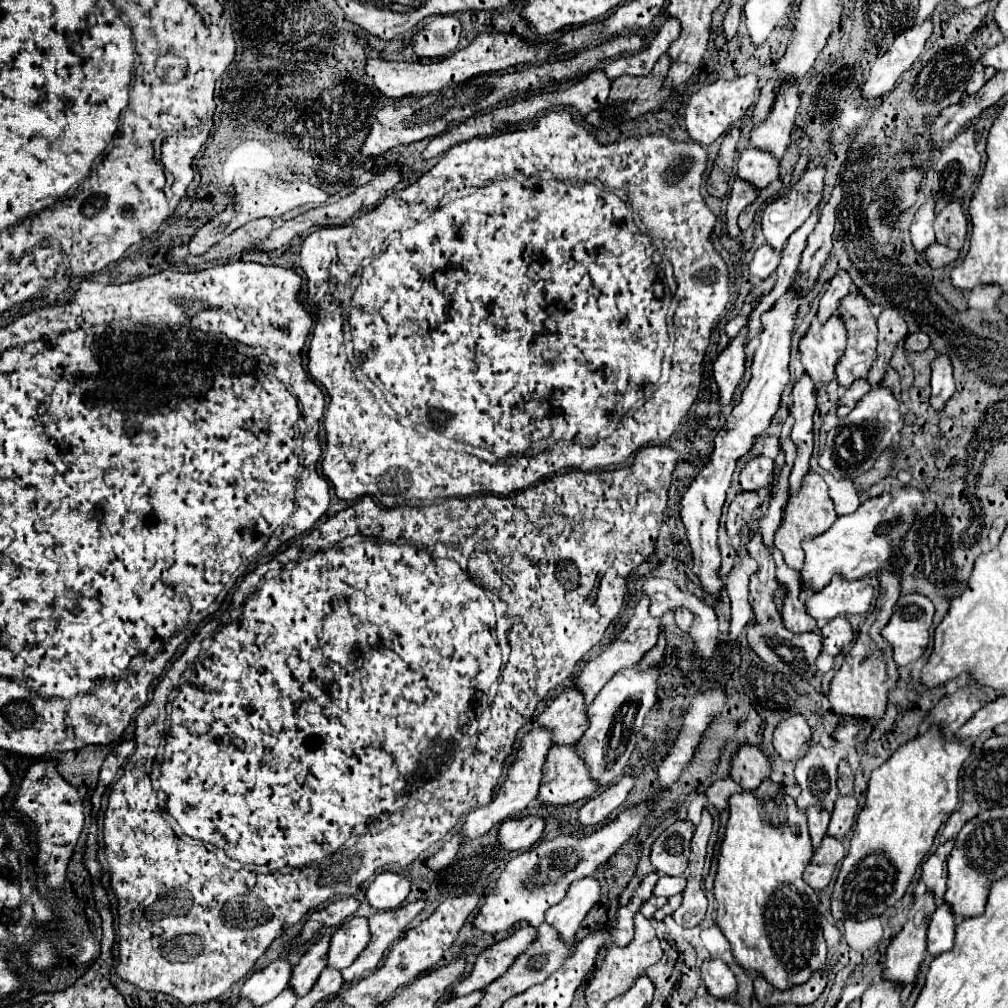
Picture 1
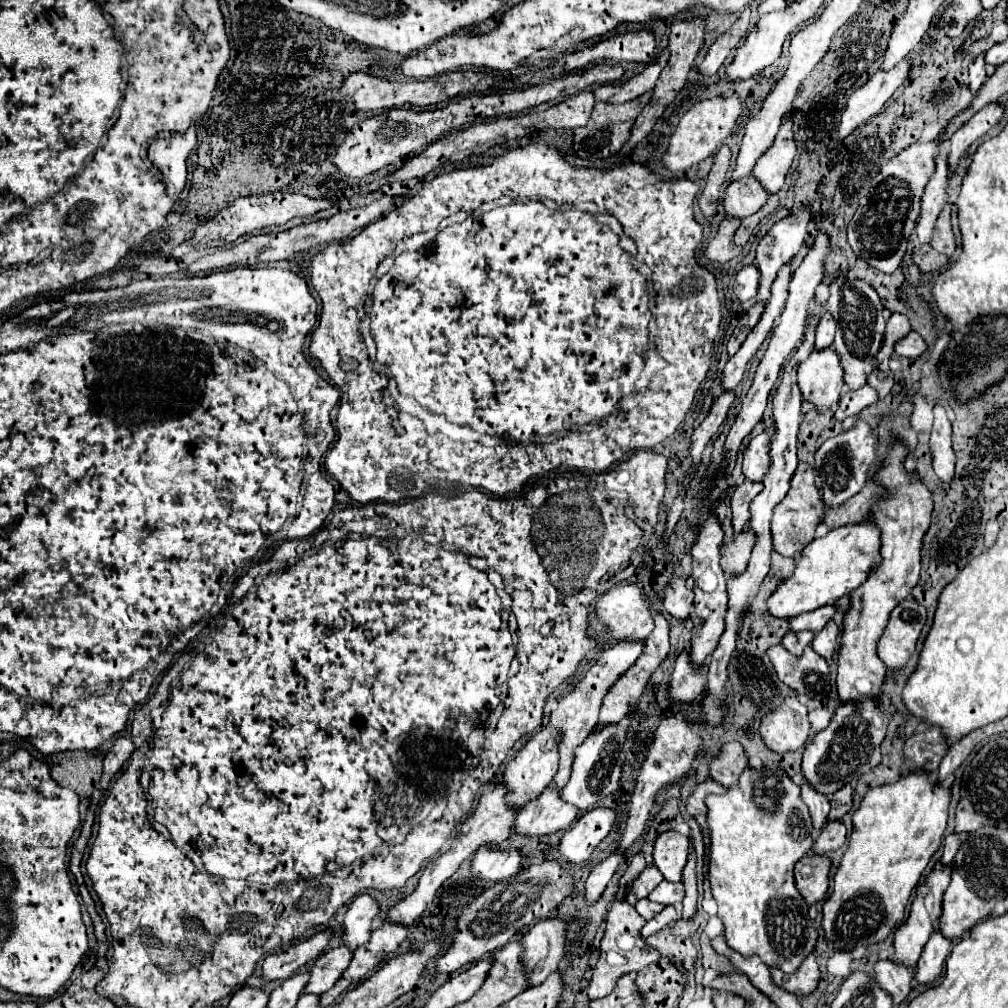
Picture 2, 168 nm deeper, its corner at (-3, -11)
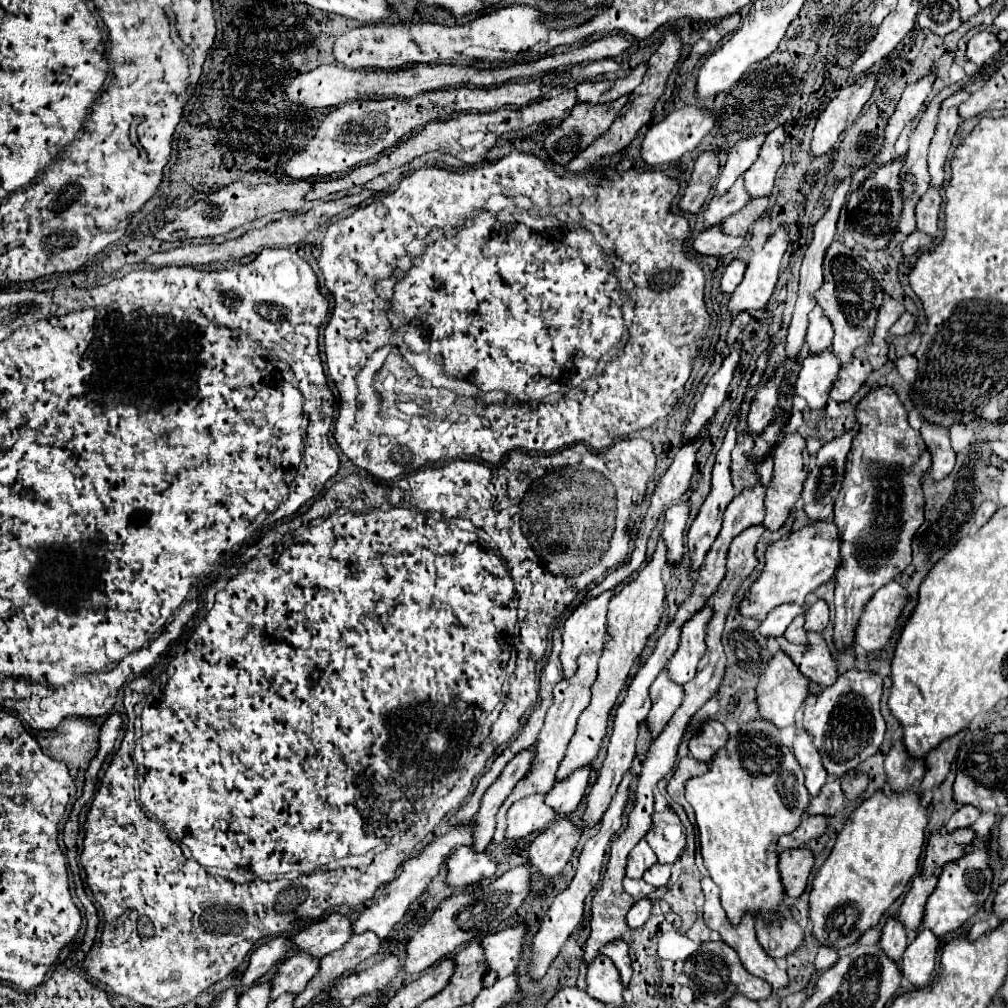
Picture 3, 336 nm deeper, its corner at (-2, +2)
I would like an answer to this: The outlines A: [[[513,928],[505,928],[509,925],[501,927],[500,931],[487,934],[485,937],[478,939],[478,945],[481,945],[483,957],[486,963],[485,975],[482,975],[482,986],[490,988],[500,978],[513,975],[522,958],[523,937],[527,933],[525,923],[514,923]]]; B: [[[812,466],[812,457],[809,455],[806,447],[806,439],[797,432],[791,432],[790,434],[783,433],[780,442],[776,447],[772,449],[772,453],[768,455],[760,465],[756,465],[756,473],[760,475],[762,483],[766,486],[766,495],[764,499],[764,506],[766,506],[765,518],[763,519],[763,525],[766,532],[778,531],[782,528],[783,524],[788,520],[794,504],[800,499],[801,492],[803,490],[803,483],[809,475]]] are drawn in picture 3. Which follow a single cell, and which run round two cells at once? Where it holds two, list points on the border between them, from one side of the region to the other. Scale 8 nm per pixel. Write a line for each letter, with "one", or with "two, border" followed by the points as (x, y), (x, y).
A: one
B: two, border (771, 454), (772, 473), (766, 487)

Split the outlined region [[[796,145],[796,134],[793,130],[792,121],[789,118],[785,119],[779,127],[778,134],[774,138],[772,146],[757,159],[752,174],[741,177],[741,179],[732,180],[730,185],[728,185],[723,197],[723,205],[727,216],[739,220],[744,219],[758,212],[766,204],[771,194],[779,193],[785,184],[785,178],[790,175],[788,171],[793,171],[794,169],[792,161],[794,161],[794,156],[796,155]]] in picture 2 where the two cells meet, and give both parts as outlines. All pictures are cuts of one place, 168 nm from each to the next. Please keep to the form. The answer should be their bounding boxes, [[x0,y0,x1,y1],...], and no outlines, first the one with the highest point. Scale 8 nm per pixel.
[[752,119,796,194],[723,174,771,220]]

